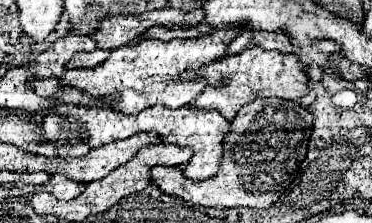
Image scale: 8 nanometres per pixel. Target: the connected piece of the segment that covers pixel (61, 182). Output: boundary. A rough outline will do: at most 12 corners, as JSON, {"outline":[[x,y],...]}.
{"outline":[[55,174],[46,182],[47,193],[71,200],[81,192],[81,182]]}

